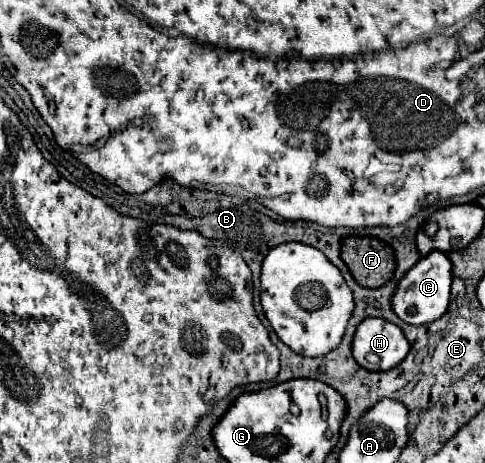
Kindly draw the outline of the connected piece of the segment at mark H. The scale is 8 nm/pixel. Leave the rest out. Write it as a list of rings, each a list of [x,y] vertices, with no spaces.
[[[365,318],[353,336],[353,358],[367,370],[391,370],[409,352],[401,328],[383,318]]]

